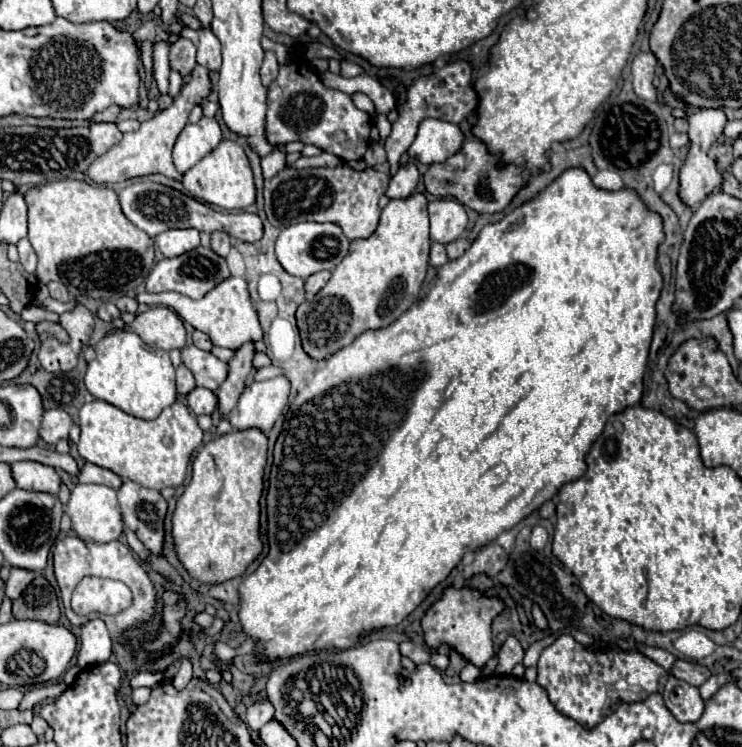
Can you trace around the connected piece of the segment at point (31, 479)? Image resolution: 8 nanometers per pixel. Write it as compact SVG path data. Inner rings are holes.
M13 462L11 470L17 482L17 488L31 490L31 492L47 492L57 496L61 478L55 472L55 468L39 462Z

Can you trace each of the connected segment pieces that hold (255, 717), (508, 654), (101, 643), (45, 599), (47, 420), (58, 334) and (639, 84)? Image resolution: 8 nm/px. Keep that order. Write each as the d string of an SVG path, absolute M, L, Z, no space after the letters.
M269 700L265 702L255 702L247 708L247 720L245 724L251 728L251 730L259 730L263 724L267 724L269 720L273 718L273 706Z
M509 636L503 646L499 648L497 652L497 658L499 658L499 664L497 664L497 674L511 674L513 666L521 662L523 658L523 648L519 644L519 640L515 636Z
M89 620L81 626L81 648L77 654L77 666L87 668L91 664L107 662L111 656L111 638L103 620Z
M43 576L33 578L33 582L23 590L19 600L13 602L13 616L17 620L41 620L47 624L57 624L57 596Z
M45 410L43 422L41 422L41 428L39 428L39 436L47 444L55 444L55 442L69 436L71 424L73 424L73 420L65 410Z
M37 322L37 324L35 324L35 330L37 330L37 334L49 332L49 334L53 334L53 336L55 336L59 342L63 342L63 344L69 342L67 332L65 332L57 322Z
M641 52L633 58L631 74L633 74L633 88L635 94L643 100L657 102L657 88L653 86L653 76L657 68L657 58L651 52Z

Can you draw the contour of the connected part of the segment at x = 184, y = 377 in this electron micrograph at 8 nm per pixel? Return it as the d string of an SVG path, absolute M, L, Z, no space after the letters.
M183 364L177 368L177 394L187 396L195 388L195 380L191 370L187 370Z

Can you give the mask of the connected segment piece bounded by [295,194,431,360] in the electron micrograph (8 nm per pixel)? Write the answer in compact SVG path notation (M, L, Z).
M411 194L405 200L389 200L381 212L377 230L365 240L353 240L349 254L333 270L329 282L315 294L311 306L297 306L295 318L301 336L303 350L313 360L323 360L337 350L351 344L365 330L379 330L395 322L411 304L417 300L421 284L429 266L429 218L427 218L427 198L423 194Z

